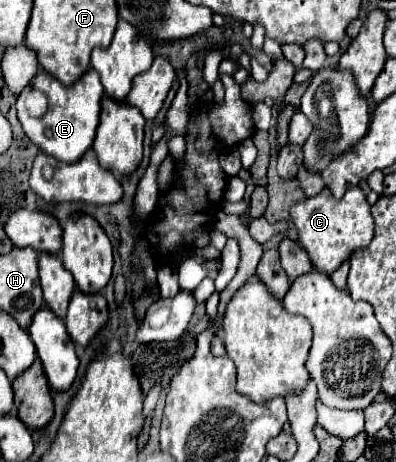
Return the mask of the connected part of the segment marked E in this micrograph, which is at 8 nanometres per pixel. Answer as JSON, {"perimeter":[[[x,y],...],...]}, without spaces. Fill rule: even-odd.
{"perimeter":[[[90,69],[88,75],[84,75],[84,79],[78,79],[76,83],[72,83],[72,87],[64,87],[64,83],[52,79],[52,75],[48,75],[46,71],[40,71],[32,79],[30,87],[36,87],[46,93],[48,111],[40,119],[30,117],[22,103],[24,97],[22,95],[18,97],[18,119],[20,119],[26,135],[48,155],[52,155],[64,163],[78,161],[84,155],[84,151],[88,151],[94,143],[98,117],[100,117],[100,101],[104,97],[104,89],[100,87],[100,75],[96,75],[96,71]]]}

